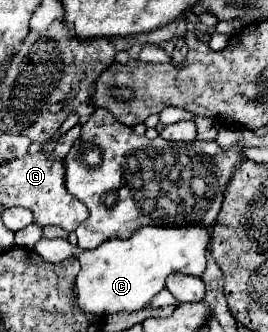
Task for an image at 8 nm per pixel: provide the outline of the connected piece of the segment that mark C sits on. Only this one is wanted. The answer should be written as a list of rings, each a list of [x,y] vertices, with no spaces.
[[[144,226],[128,240],[106,240],[94,250],[82,250],[62,238],[42,237],[32,251],[45,261],[57,264],[67,258],[80,256],[80,272],[74,282],[74,304],[92,316],[110,316],[118,312],[142,310],[150,300],[162,290],[168,274],[182,272],[190,276],[202,276],[206,270],[206,242],[208,228],[188,226],[188,228],[154,228]]]

